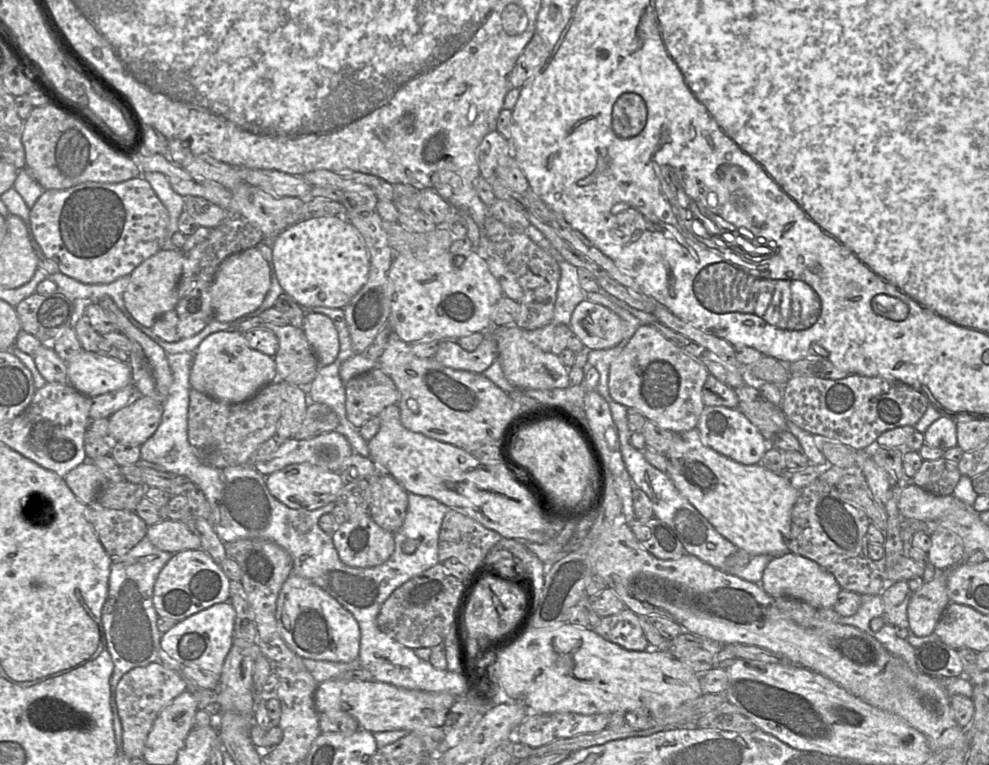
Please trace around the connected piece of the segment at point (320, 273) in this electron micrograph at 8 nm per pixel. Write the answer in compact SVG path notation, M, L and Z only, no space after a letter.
M341 215L297 222L277 235L271 246L274 270L283 291L304 309L343 309L369 276L370 259L364 240Z

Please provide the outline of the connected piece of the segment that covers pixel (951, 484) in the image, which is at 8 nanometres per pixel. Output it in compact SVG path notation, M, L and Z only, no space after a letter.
M939 458L924 460L912 478L913 483L935 495L951 495L962 474L958 464Z

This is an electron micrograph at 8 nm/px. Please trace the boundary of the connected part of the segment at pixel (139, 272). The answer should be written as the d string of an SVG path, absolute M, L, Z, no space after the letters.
M159 250L143 261L130 274L130 282L123 294L129 314L141 325L151 328L162 314L173 310L178 302L177 286L183 269L182 250Z

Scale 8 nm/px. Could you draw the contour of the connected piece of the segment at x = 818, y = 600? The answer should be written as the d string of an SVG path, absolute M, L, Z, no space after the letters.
M788 552L774 556L766 566L760 582L772 598L788 597L806 602L814 608L832 608L842 590L835 577L813 560Z

